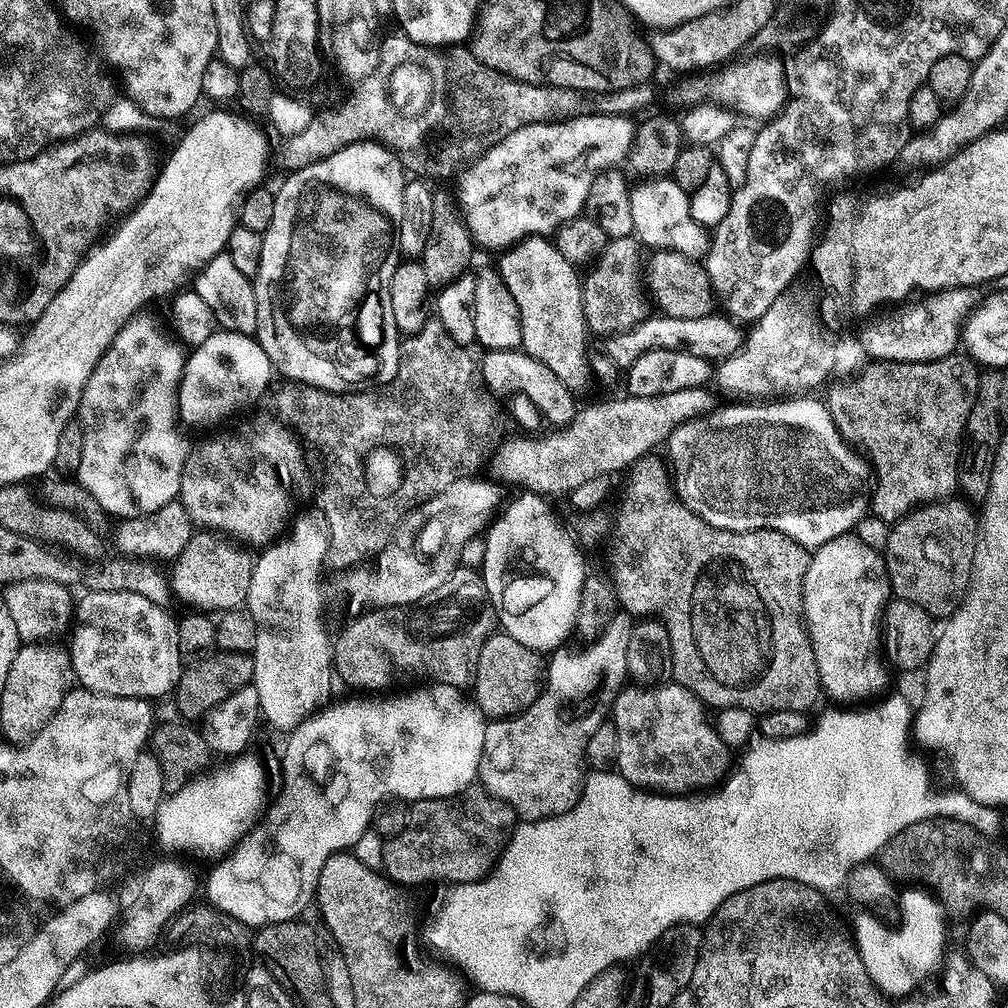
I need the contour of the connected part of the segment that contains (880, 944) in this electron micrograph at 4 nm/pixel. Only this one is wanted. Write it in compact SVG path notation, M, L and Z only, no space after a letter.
M916 888L910 892L901 891L898 896L900 912L900 932L891 932L875 915L860 914L854 927L856 948L860 951L866 974L880 992L889 998L908 998L927 976L932 976L940 968L944 956L944 916L945 911L936 898L924 890Z

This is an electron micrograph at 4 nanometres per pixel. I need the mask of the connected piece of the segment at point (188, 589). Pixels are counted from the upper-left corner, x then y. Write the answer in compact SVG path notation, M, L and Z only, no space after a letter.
M207 530L193 531L182 554L171 561L170 592L187 607L205 614L219 614L241 607L247 601L252 577L253 557L247 556L231 539Z

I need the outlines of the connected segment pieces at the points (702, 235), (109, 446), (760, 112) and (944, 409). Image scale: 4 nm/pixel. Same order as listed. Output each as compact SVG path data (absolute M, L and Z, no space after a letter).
M670 178L645 179L637 189L631 191L630 214L634 214L633 233L641 245L652 250L677 252L683 256L703 258L710 245L709 229L694 220L690 212L690 196Z
M133 316L118 330L82 390L78 423L84 429L84 441L82 462L75 475L83 488L98 498L98 506L102 506L109 517L129 520L135 516L151 516L154 510L162 510L162 506L173 503L180 495L182 470L190 447L189 441L184 441L183 434L176 429L186 352L173 340L156 325L154 317Z
M776 54L752 55L756 56L745 55L743 58L733 59L731 62L717 67L715 70L709 71L707 74L689 75L687 79L685 79L688 81L685 82L684 88L677 90L677 98L685 100L685 105L688 106L700 105L708 101L729 109L733 113L739 114L739 112L741 112L744 116L764 116L763 118L775 116L777 112L783 109L786 103L786 95L784 96L784 64L778 57L772 56Z
M951 354L932 361L868 362L857 380L836 384L826 395L830 414L846 433L847 439L852 442L861 440L872 454L875 473L884 472L884 488L874 488L880 500L873 496L870 500L872 512L877 508L896 508L896 512L884 512L884 516L897 516L900 520L925 504L949 499L957 491L960 453L982 375L971 356L958 355Z

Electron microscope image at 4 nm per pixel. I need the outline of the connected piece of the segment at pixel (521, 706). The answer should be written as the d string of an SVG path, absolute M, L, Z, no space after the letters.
M494 632L488 637L479 655L474 685L475 702L487 719L520 715L537 700L543 685L544 662L535 649L505 632Z

